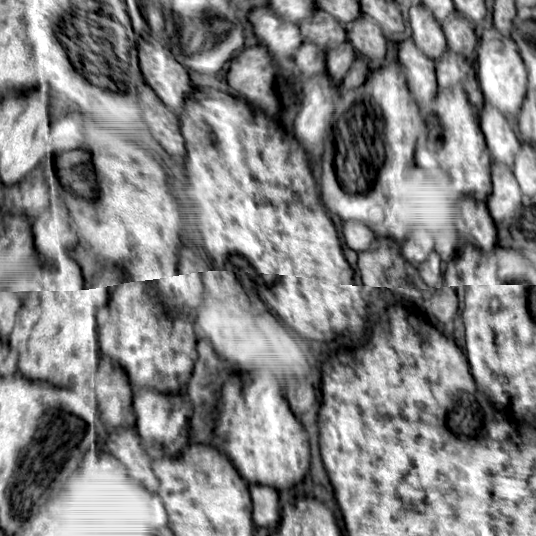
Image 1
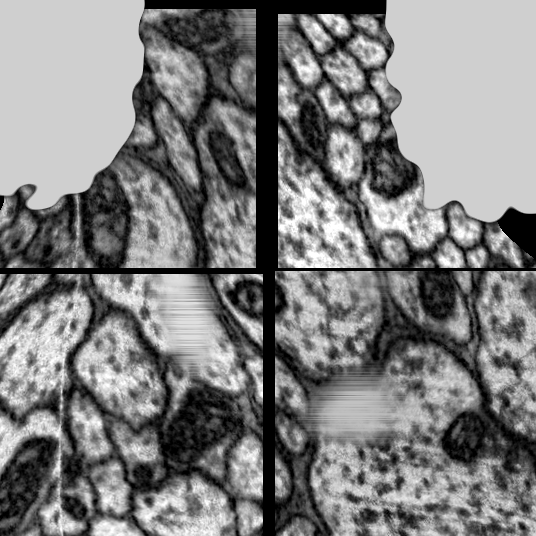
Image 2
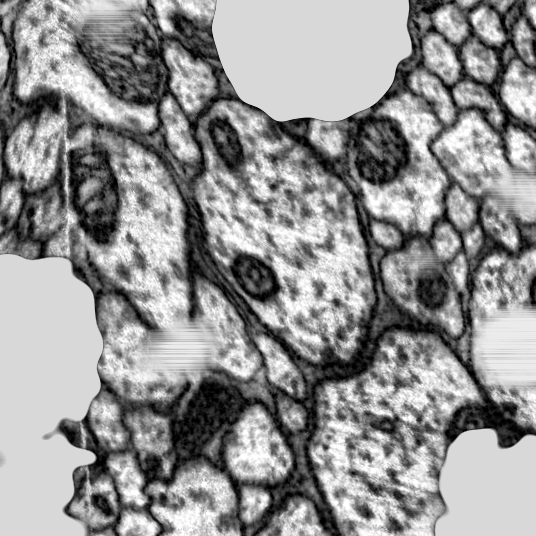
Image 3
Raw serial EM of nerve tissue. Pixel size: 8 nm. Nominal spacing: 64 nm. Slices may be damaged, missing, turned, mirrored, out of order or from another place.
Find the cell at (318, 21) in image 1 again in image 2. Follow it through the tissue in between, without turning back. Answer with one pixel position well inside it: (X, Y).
(342, 69)

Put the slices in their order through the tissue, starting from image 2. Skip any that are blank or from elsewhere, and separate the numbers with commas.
2, 3, 1

